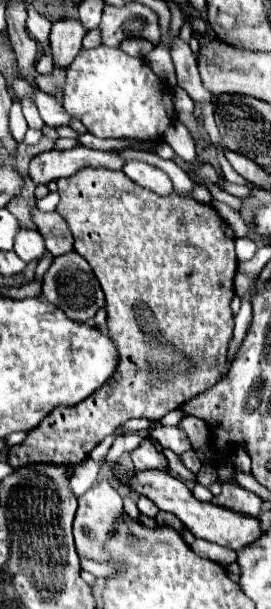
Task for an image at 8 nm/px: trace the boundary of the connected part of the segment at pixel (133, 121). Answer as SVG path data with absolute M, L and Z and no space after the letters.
M98 45L94 49L82 49L72 65L66 71L66 83L62 91L62 105L64 109L82 121L86 129L100 137L100 139L138 139L138 141L158 141L162 139L164 131L172 125L174 109L172 109L172 97L168 91L160 91L160 79L154 75L154 71L146 65L144 59L130 57L120 47L106 47Z

